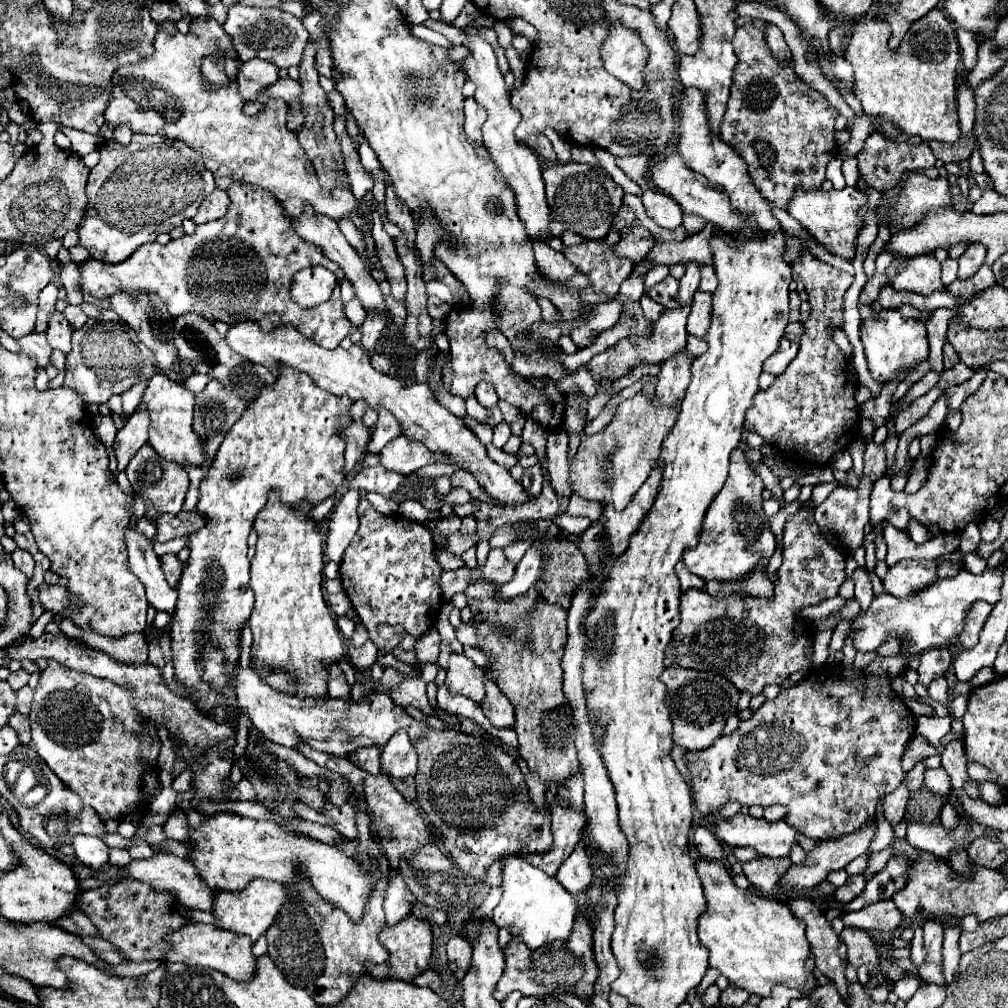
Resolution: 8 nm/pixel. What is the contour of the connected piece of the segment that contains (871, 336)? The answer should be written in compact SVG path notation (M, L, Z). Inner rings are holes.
M878 310L874 318L862 320L860 338L864 344L870 374L880 384L892 380L902 368L916 366L928 358L928 340L924 322L916 318L904 318L898 310Z

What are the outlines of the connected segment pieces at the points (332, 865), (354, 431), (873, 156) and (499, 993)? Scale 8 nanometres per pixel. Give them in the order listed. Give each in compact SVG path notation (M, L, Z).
M216 814L208 820L206 826L198 828L198 830L190 830L190 838L188 842L194 846L190 860L198 866L200 876L208 882L208 886L216 888L216 890L244 890L252 880L256 878L266 878L266 880L276 880L282 884L294 884L302 878L308 880L308 884L326 900L330 902L334 908L340 908L342 912L348 914L350 920L358 922L364 916L364 908L374 892L374 884L376 884L376 874L372 870L366 870L360 862L356 862L354 858L348 858L340 852L340 848L336 846L328 846L322 844L318 840L310 840L306 836L288 832L284 828L280 828L274 822L264 822L264 820L252 820L246 816L238 816L238 814Z
M350 422L348 430L344 430L344 438L346 438L344 474L348 476L354 470L354 466L366 456L366 446L370 442L370 430L362 422Z
M872 132L866 142L864 142L864 148L856 154L858 158L858 170L860 170L860 176L864 178L866 186L868 188L874 188L874 190L884 190L884 188L890 188L894 186L900 176L910 170L924 170L924 168L930 168L934 166L936 158L932 154L932 150L928 148L926 142L922 144L910 144L910 142L894 142L894 140L886 140L884 136L880 136L878 132Z
M582 914L576 916L572 938L564 942L564 946L558 946L558 942L550 942L540 950L528 950L522 942L516 942L516 938L512 938L504 952L506 952L506 968L494 990L494 998L498 1002L502 1002L512 990L524 990L524 994L528 990L528 996L572 992L590 1000L592 986L598 978L598 966L592 956L592 930L588 930L588 922L584 922Z

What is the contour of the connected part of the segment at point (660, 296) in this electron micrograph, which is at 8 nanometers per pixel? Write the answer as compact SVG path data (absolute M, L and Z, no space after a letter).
M666 276L660 284L656 284L654 288L648 290L648 296L650 296L652 300L656 300L658 304L662 304L664 308L676 308L676 306L680 306L678 280Z

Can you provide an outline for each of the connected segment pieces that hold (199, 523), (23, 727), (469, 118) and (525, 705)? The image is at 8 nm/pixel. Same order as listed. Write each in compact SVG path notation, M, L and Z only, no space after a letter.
M182 510L180 514L174 514L174 516L160 514L156 540L158 542L168 542L172 538L192 534L192 532L200 530L204 524L206 524L206 520L204 520L202 514L198 514L198 510L192 510L192 512Z
M12 714L10 722L8 722L16 732L18 732L18 738L20 738L20 744L30 744L32 738L30 738L30 720L28 716L24 714Z
M466 98L466 104L464 104L464 116L466 116L464 132L466 132L474 142L480 144L480 142L482 142L480 130L482 130L482 124L486 122L488 112L486 112L484 106L480 106L474 98Z
M478 580L472 582L464 594L470 600L472 612L484 612L484 620L492 622L492 626L508 624L510 630L514 630L508 638L496 638L496 634L488 634L488 638L484 638L482 650L498 658L484 672L486 676L496 680L498 688L514 706L514 730L520 742L518 750L520 756L528 762L530 770L538 772L540 780L546 784L564 782L564 778L568 778L568 774L572 774L572 770L576 770L578 766L574 746L576 730L572 720L572 708L564 698L563 671L560 666L566 646L566 610L544 602L534 608L534 586L526 594L520 594L512 600L494 600L496 586L492 586L492 582Z

